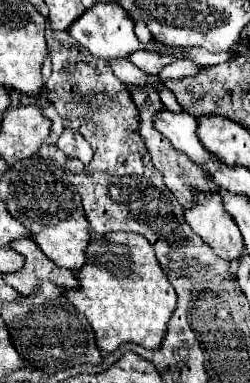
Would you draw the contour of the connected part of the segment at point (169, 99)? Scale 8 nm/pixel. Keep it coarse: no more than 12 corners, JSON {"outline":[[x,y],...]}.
{"outline":[[159,89],[163,105],[171,111],[171,113],[181,113],[185,111],[175,95],[165,89]]}

